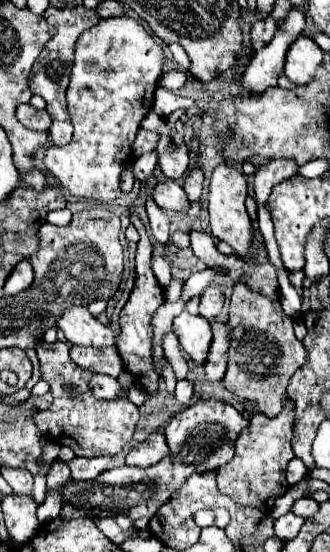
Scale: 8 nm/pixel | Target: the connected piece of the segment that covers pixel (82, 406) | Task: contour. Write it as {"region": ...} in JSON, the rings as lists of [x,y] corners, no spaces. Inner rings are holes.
{"region":[[[37,340],[37,346],[35,346],[35,352],[39,356],[39,362],[41,362],[41,376],[45,382],[51,384],[51,394],[53,394],[53,404],[47,412],[47,426],[55,426],[55,432],[57,432],[57,426],[59,430],[65,430],[65,434],[61,436],[45,436],[49,440],[67,440],[71,446],[77,446],[79,450],[83,450],[85,454],[79,454],[79,456],[85,456],[85,458],[95,458],[95,456],[105,456],[105,454],[117,454],[133,436],[135,432],[135,424],[139,420],[139,408],[133,406],[133,402],[129,400],[101,400],[101,398],[93,398],[93,392],[89,390],[89,378],[93,376],[93,372],[89,370],[81,370],[81,366],[73,364],[71,358],[69,358],[69,346],[61,340],[53,342],[53,344],[45,344],[45,340]]]}

